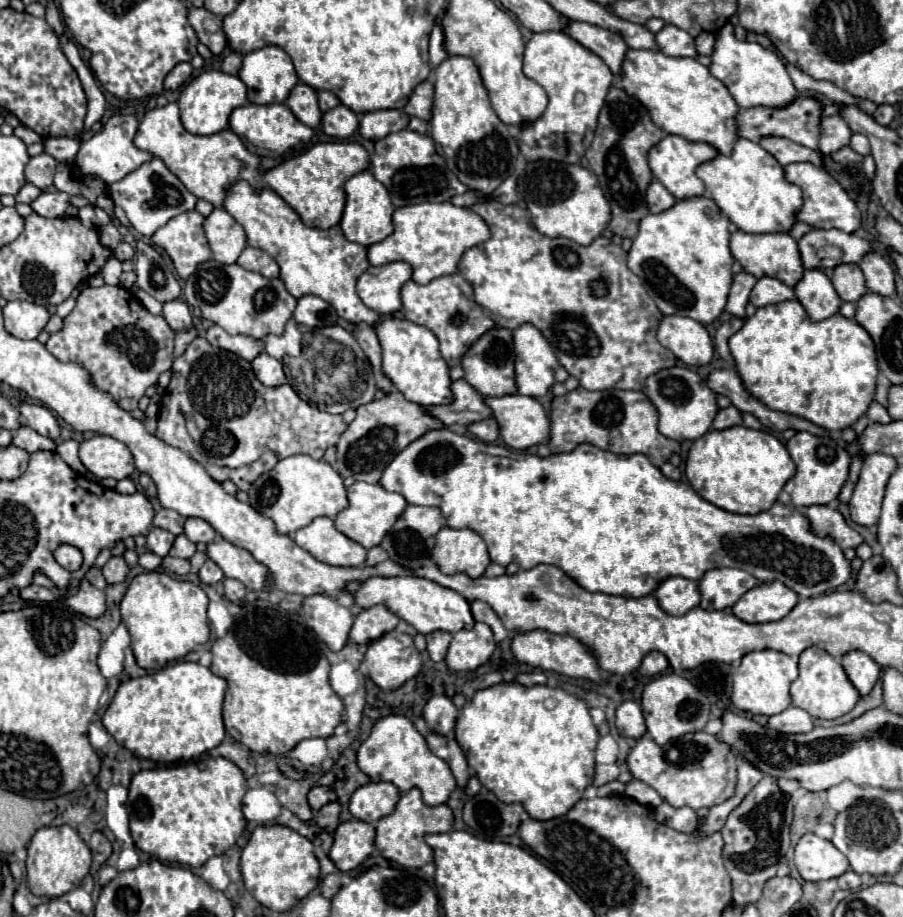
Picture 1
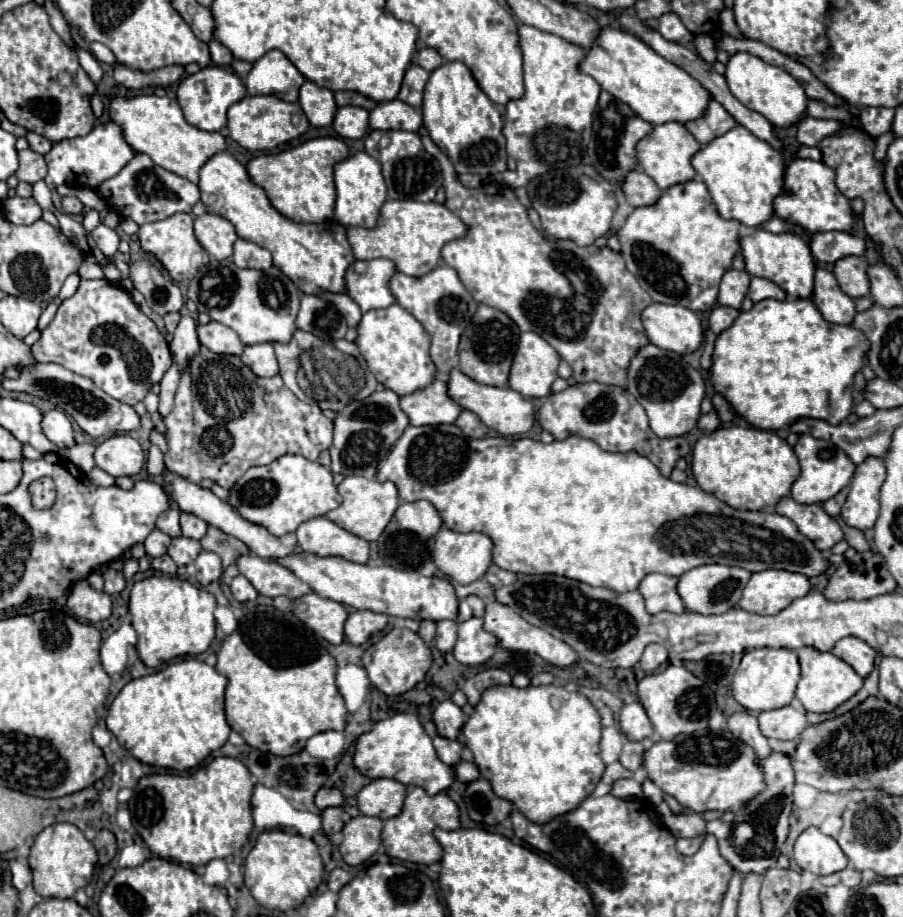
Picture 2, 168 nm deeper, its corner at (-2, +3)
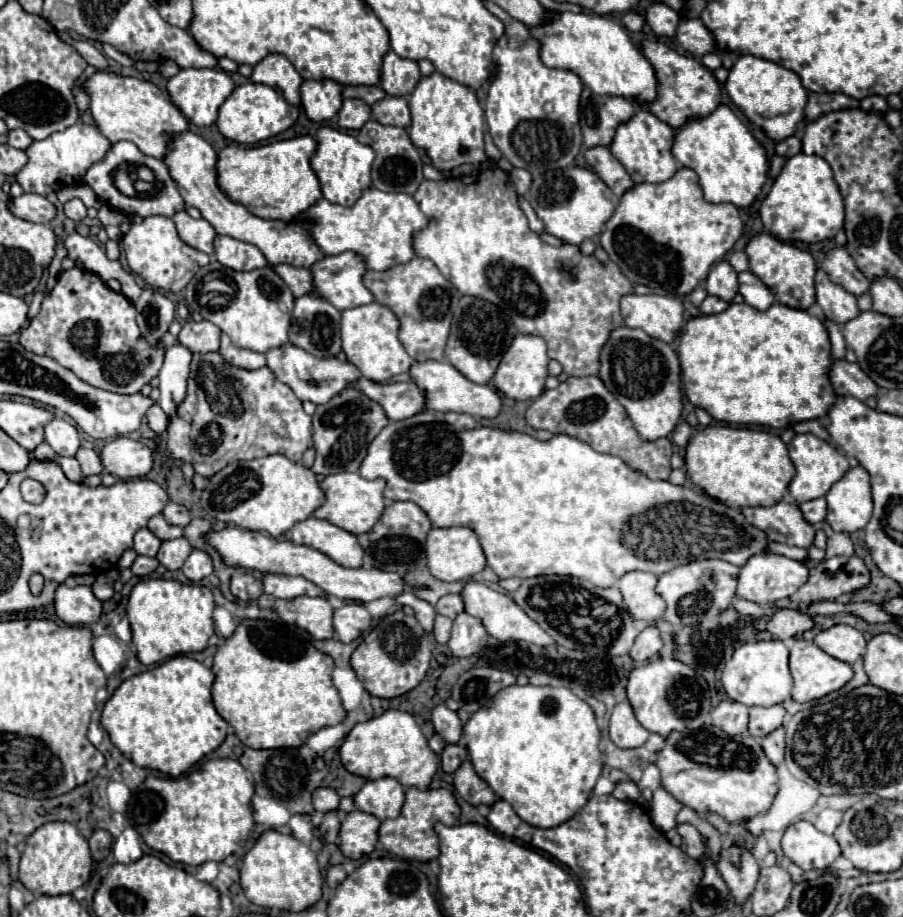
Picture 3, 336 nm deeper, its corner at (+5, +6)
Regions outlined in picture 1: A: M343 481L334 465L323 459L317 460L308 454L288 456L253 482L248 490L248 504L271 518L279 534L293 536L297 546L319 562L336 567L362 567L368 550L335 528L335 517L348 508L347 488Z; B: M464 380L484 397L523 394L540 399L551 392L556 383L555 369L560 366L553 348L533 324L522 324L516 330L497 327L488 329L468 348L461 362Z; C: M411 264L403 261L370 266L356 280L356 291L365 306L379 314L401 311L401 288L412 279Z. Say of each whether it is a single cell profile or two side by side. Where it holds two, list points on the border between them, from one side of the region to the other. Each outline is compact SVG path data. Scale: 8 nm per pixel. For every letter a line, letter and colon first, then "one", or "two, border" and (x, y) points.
A: two, border (333, 519), (328, 516), (315, 517), (292, 535)
B: two, border (512, 331), (514, 380), (518, 392)
C: one

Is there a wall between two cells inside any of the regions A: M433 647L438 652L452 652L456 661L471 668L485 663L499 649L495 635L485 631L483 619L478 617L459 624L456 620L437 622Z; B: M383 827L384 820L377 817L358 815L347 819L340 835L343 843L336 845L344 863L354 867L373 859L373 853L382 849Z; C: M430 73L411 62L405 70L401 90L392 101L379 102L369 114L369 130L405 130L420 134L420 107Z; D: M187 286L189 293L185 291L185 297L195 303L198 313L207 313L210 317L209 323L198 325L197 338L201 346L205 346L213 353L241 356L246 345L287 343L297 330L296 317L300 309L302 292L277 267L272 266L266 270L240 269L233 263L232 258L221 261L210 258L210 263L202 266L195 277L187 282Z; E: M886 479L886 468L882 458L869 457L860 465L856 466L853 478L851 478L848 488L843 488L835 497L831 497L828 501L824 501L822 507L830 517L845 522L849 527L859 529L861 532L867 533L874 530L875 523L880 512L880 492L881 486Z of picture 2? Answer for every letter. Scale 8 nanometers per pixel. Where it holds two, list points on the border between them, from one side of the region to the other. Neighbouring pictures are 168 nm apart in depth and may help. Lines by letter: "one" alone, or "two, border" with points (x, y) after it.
A: two, border (458, 624), (457, 636), (451, 649), (452, 651)
B: one
C: two, border (396, 99), (399, 98), (406, 104), (410, 104), (419, 110)
D: two, border (210, 320), (217, 320), (228, 326), (244, 345)
E: two, border (848, 487), (848, 493), (839, 509), (839, 518)

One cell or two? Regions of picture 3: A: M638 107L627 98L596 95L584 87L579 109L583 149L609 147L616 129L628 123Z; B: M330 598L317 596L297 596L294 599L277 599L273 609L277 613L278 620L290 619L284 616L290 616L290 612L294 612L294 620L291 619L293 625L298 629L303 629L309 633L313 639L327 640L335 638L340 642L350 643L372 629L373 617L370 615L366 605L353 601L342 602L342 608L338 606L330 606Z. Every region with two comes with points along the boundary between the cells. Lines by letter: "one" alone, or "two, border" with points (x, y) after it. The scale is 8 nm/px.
A: one
B: two, border (336, 606), (332, 614), (332, 626), (335, 637)

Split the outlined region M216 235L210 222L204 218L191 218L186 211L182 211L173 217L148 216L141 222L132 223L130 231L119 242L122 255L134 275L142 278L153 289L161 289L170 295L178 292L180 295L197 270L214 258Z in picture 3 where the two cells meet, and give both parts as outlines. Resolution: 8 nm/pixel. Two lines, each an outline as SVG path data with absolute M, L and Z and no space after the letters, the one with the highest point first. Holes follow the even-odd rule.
M186 211L178 212L173 216L178 234L188 246L208 254L208 257L214 258L214 238L217 235L216 230L210 222L204 218L191 218Z
M148 216L141 222L132 223L130 231L124 234L119 242L129 270L142 278L149 287L161 289L170 295L174 295L172 292L182 294L183 289L197 270L212 260L208 254L188 246L181 240L176 223L174 223L173 217L169 216Z

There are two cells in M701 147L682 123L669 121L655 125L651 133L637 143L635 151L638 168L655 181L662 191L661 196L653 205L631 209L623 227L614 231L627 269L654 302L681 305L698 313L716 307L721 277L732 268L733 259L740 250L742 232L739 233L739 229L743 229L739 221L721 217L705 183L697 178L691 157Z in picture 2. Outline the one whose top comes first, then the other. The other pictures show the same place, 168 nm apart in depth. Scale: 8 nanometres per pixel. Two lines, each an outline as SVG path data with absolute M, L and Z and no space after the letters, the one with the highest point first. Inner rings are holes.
M669 121L662 125L655 125L651 133L645 135L635 146L637 166L646 175L649 175L663 192L672 185L685 183L685 181L691 181L697 177L696 171L691 165L691 157L701 147L702 145L695 140L695 137L687 131L682 123Z
M699 178L665 189L653 205L631 209L623 227L614 231L629 272L654 302L681 305L695 312L716 307L719 285L740 250L743 226L721 217Z

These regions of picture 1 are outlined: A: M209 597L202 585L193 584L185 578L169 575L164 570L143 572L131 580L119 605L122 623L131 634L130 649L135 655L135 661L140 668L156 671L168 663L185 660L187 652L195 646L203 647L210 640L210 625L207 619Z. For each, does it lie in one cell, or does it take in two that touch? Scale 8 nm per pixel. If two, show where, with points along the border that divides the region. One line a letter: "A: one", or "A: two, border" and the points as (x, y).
A: one

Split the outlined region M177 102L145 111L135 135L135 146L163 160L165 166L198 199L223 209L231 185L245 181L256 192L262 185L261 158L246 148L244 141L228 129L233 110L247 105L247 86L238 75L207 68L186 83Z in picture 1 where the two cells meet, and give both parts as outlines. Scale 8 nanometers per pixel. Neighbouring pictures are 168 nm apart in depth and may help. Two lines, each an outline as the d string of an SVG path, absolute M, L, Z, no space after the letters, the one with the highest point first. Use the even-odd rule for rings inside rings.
M207 68L199 76L186 83L176 104L180 108L180 120L185 130L193 135L209 136L228 129L233 110L247 105L247 86L238 75L227 74L220 69Z
M175 101L143 112L145 118L143 116L140 118L135 146L163 160L165 166L181 180L191 194L213 204L214 208L223 209L227 192L236 182L245 181L256 192L263 189L264 172L261 170L261 158L248 150L239 136L230 129L209 136L193 135L185 130L180 120L180 113Z

